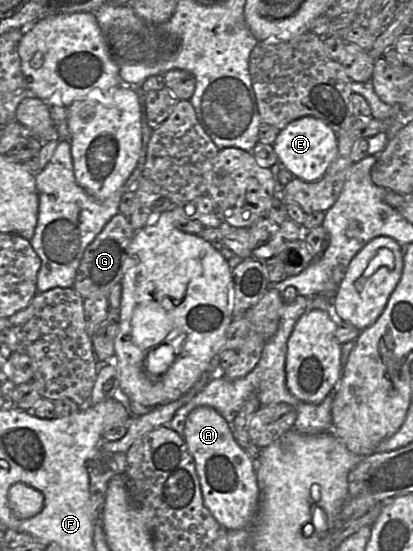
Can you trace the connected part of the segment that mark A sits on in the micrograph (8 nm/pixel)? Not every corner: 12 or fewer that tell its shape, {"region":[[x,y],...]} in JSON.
{"region":[[215,409],[184,437],[205,507],[226,530],[259,505],[255,463]]}

